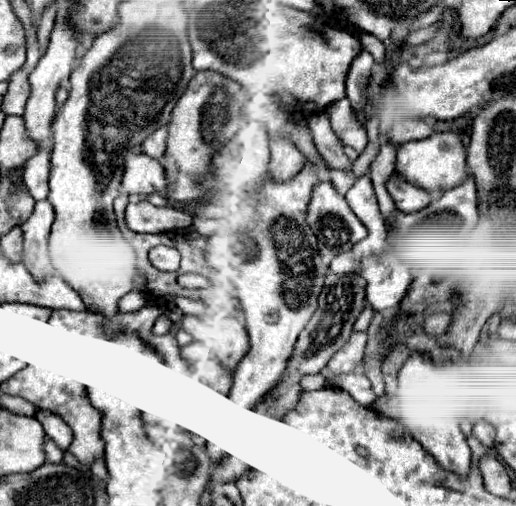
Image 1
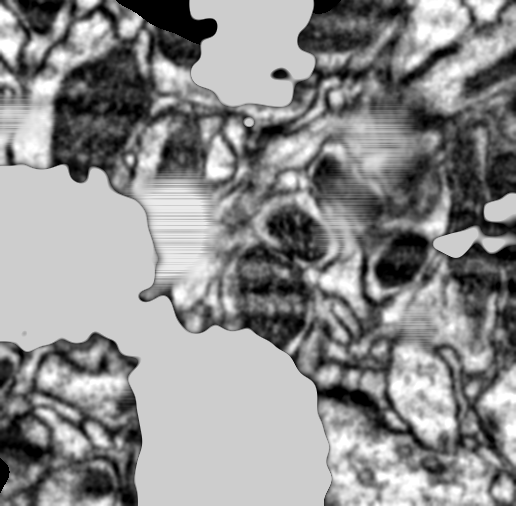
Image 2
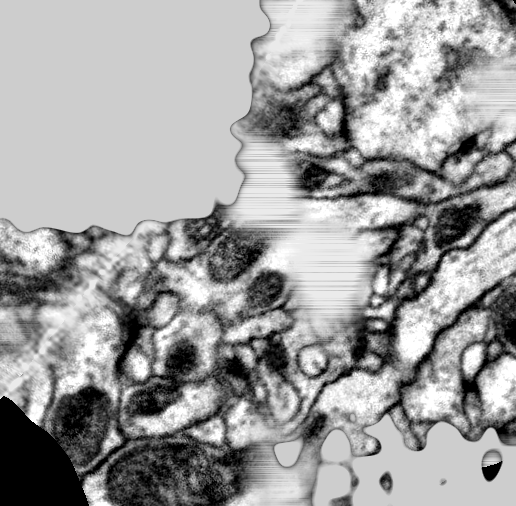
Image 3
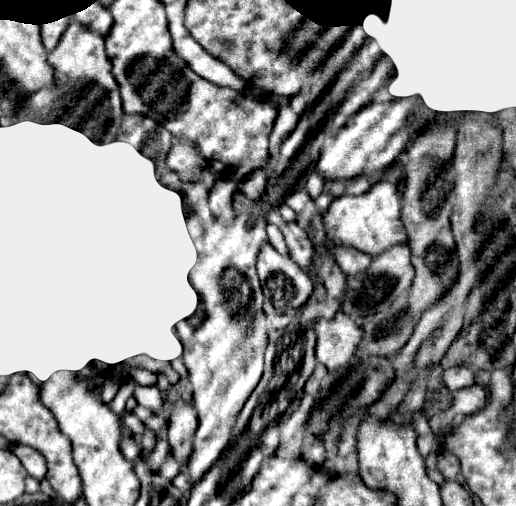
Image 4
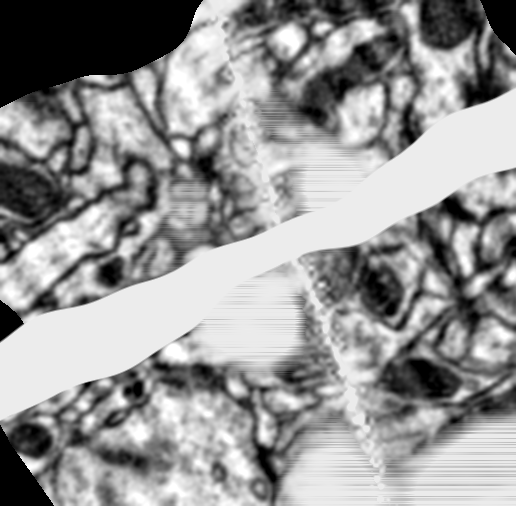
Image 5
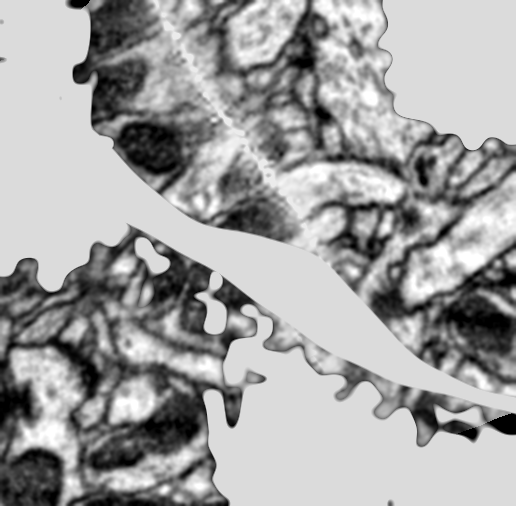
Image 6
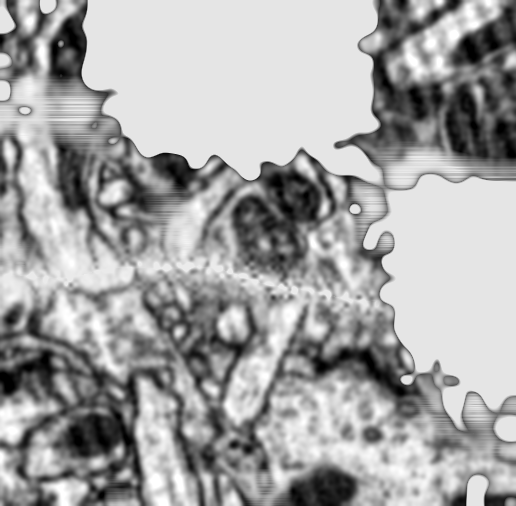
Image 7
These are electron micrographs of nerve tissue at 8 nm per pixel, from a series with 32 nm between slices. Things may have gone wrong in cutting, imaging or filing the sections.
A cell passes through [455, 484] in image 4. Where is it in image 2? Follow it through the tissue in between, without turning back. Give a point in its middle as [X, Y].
[505, 489]

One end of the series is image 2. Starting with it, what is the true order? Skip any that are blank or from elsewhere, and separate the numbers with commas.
2, 7, 6, 5, 1, 3, 4

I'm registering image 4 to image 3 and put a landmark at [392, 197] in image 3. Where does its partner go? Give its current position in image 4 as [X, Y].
[214, 465]

